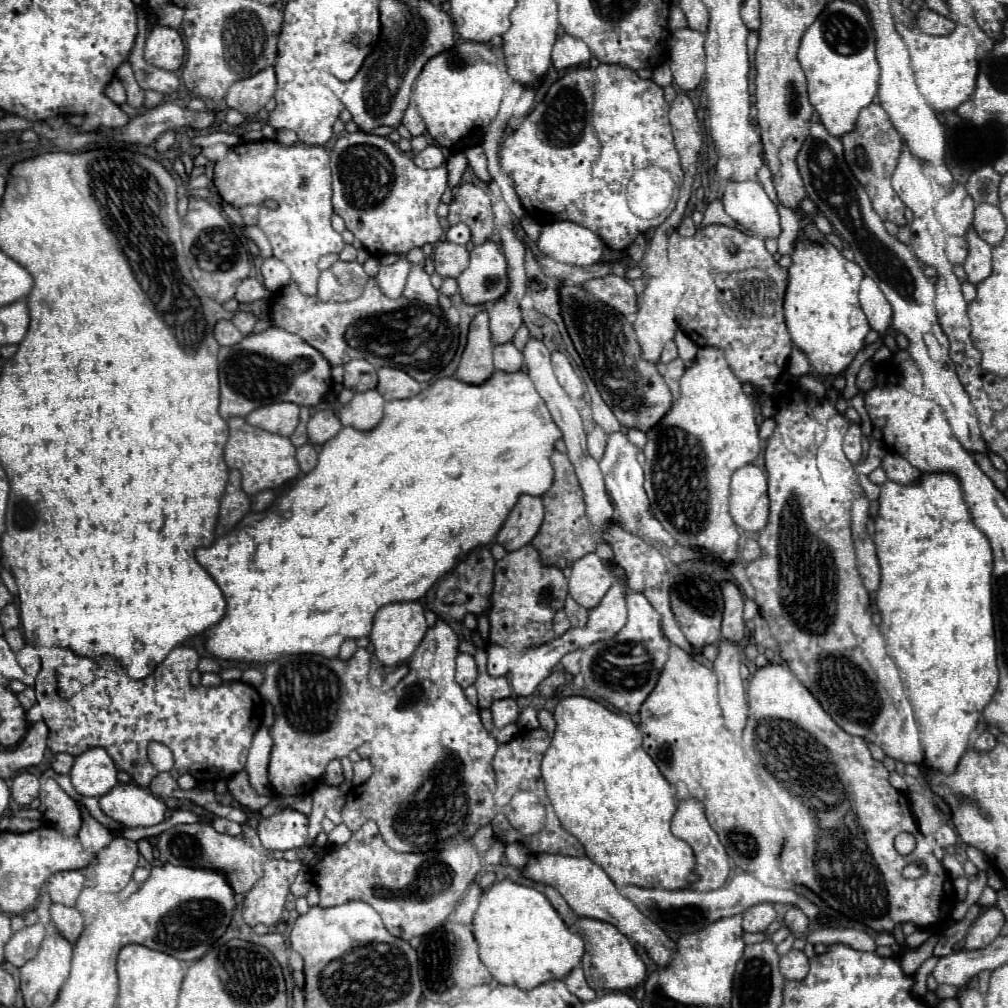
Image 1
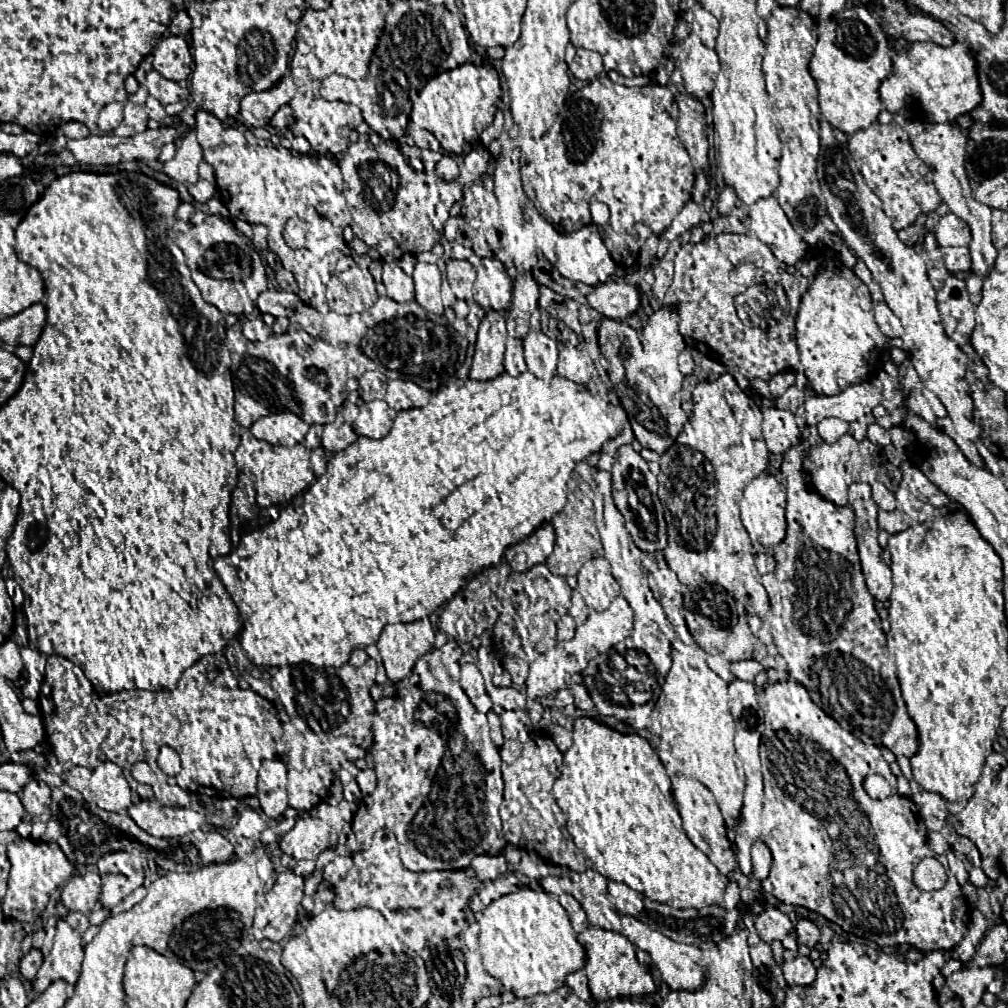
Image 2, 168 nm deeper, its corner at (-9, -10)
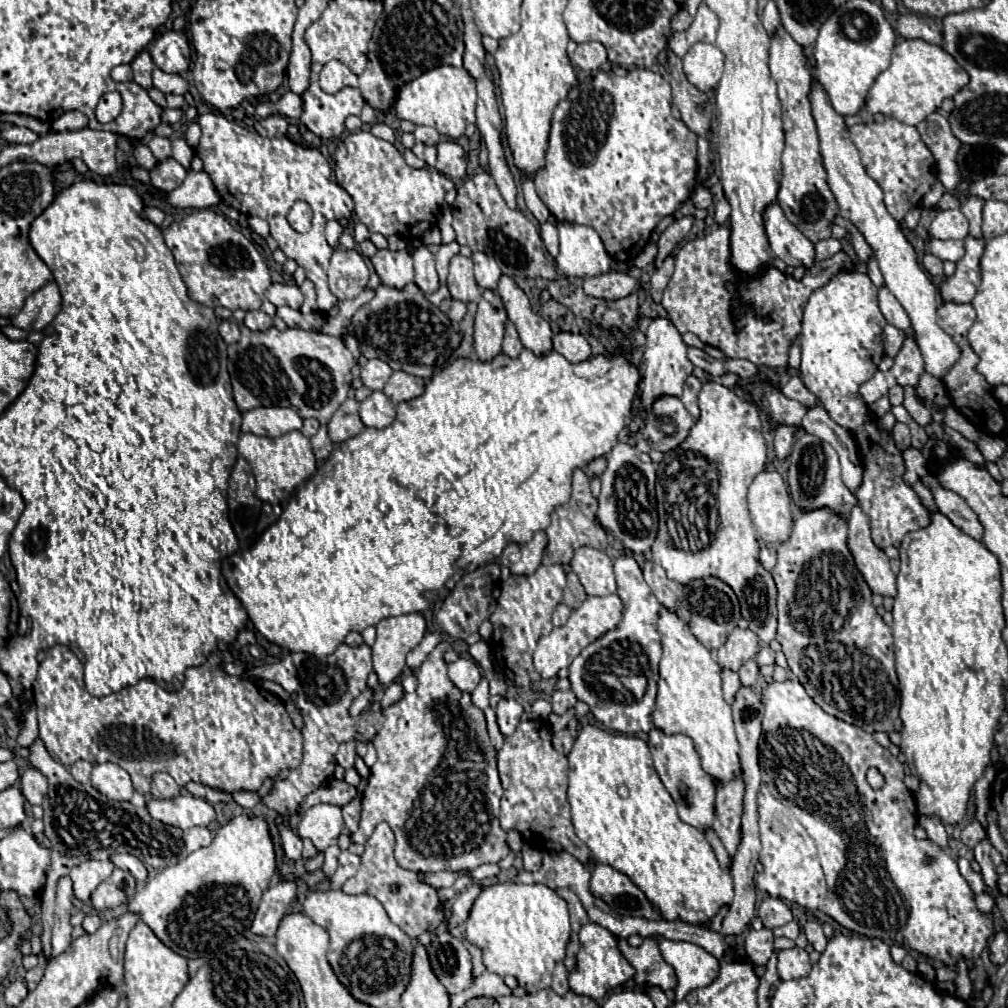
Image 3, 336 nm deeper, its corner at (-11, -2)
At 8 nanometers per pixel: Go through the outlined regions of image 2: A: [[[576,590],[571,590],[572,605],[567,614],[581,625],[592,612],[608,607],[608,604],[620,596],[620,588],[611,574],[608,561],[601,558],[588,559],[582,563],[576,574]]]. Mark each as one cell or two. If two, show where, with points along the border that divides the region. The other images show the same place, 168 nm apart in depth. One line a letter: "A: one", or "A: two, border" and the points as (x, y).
A: two, border (574, 590), (581, 596), (589, 613)

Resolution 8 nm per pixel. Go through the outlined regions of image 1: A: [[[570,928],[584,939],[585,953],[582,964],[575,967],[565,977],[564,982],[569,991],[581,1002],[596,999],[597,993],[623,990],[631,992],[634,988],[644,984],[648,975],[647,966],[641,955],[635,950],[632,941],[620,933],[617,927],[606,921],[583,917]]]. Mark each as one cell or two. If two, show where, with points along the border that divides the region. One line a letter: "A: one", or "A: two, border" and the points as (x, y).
A: two, border (581, 965), (586, 982), (597, 992)

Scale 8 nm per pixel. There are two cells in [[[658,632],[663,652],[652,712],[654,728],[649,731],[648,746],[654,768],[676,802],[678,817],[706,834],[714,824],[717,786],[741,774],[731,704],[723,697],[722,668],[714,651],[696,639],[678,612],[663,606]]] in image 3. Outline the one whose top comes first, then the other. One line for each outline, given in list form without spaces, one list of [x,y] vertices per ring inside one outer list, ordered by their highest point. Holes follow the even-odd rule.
[[[662,607],[658,632],[662,640],[657,697],[652,712],[655,729],[665,735],[686,735],[692,739],[703,771],[717,786],[741,774],[740,747],[736,739],[731,704],[723,697],[722,668],[714,651],[704,647],[678,612]]]
[[[653,728],[649,731],[648,746],[654,768],[662,784],[676,802],[678,817],[682,822],[706,834],[714,824],[717,784],[703,771],[701,759],[692,739],[686,735],[665,735],[660,729]]]

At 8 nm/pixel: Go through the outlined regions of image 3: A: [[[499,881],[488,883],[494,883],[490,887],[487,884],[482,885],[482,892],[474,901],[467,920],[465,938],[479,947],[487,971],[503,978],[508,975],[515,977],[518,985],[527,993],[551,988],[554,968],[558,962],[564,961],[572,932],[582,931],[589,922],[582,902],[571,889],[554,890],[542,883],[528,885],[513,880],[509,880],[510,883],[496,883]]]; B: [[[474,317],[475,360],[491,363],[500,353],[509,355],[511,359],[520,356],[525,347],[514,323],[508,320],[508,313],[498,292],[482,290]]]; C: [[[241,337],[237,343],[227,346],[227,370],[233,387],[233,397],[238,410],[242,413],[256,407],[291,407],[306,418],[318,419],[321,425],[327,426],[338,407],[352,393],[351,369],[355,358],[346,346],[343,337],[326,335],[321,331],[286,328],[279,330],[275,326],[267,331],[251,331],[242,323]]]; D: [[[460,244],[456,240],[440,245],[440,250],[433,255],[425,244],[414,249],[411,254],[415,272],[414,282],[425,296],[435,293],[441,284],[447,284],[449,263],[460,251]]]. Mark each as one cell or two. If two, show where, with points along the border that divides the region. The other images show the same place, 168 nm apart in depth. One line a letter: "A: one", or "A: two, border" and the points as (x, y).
A: two, border (556, 890), (555, 892), (567, 904), (569, 923), (573, 931)
B: two, border (507, 319), (504, 324), (501, 342), (502, 352)
C: one
D: two, border (435, 255), (435, 269), (441, 283)

